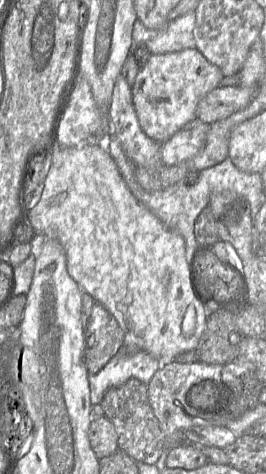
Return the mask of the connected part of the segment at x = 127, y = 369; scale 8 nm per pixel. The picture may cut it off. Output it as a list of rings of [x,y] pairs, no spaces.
[[[143,350],[118,353],[97,373],[89,374],[90,400],[100,404],[108,389],[131,378],[147,384],[162,362]]]

